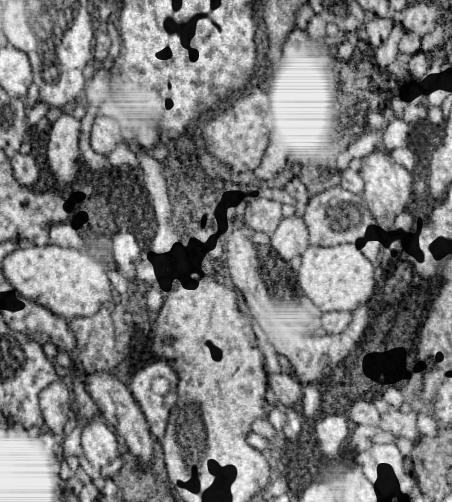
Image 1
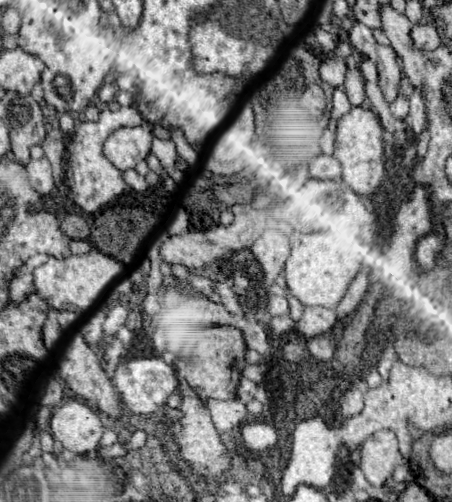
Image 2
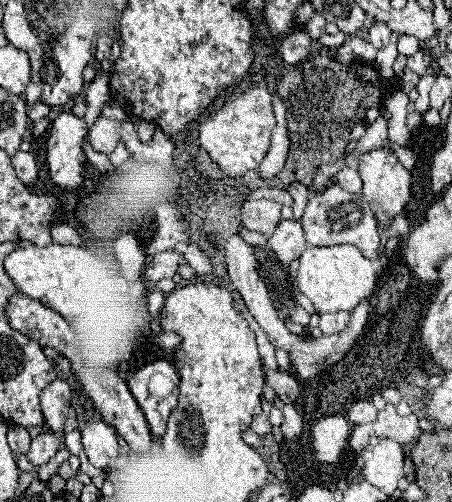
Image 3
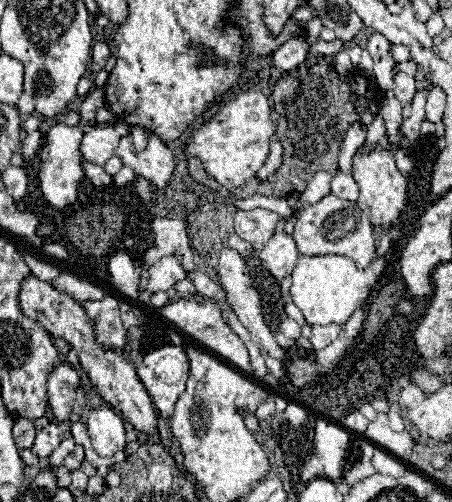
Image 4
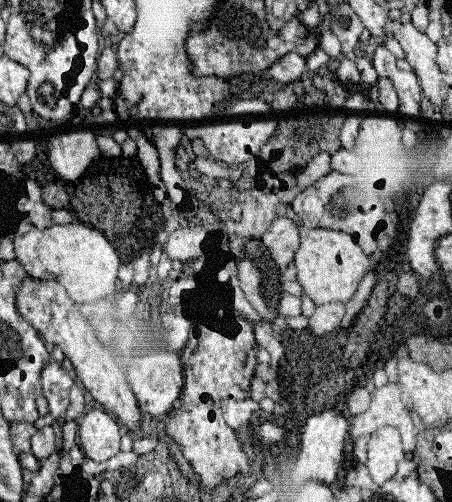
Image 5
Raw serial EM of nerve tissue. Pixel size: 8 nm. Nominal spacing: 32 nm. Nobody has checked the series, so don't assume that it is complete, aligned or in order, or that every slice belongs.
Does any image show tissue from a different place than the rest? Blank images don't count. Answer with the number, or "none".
none

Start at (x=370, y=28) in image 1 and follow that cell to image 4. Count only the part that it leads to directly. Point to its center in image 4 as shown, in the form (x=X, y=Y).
(x=377, y=46)

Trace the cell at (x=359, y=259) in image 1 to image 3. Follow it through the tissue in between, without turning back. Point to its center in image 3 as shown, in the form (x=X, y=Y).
(x=337, y=279)

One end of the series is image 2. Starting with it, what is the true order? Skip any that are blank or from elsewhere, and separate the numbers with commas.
2, 5, 4, 3, 1

